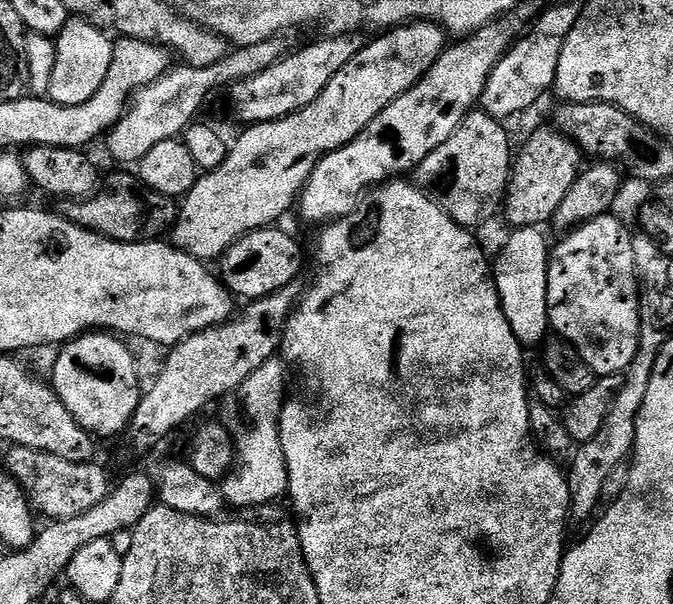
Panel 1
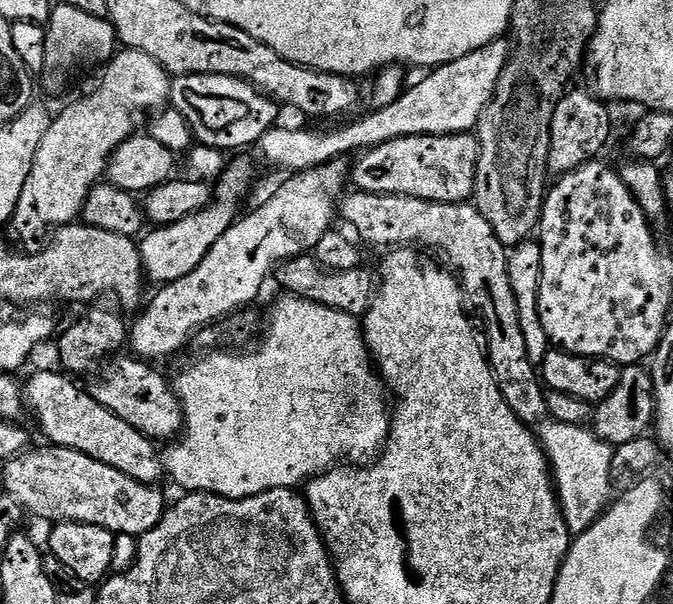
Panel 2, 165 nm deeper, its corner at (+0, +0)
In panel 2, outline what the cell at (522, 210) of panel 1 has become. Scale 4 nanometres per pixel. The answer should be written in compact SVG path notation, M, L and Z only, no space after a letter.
M569 90L558 102L550 126L550 162L548 171L559 178L578 166L589 164L601 155L600 151L608 144L612 136L612 116L608 113L609 105L596 95L595 91L575 92Z

